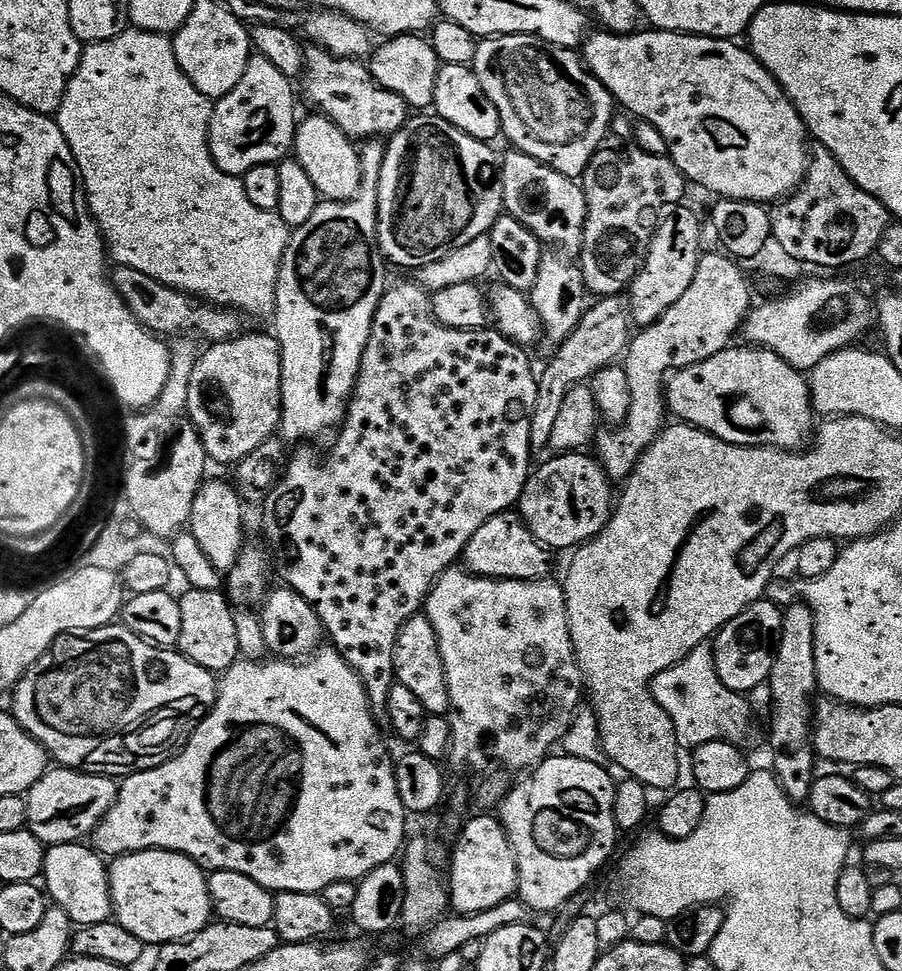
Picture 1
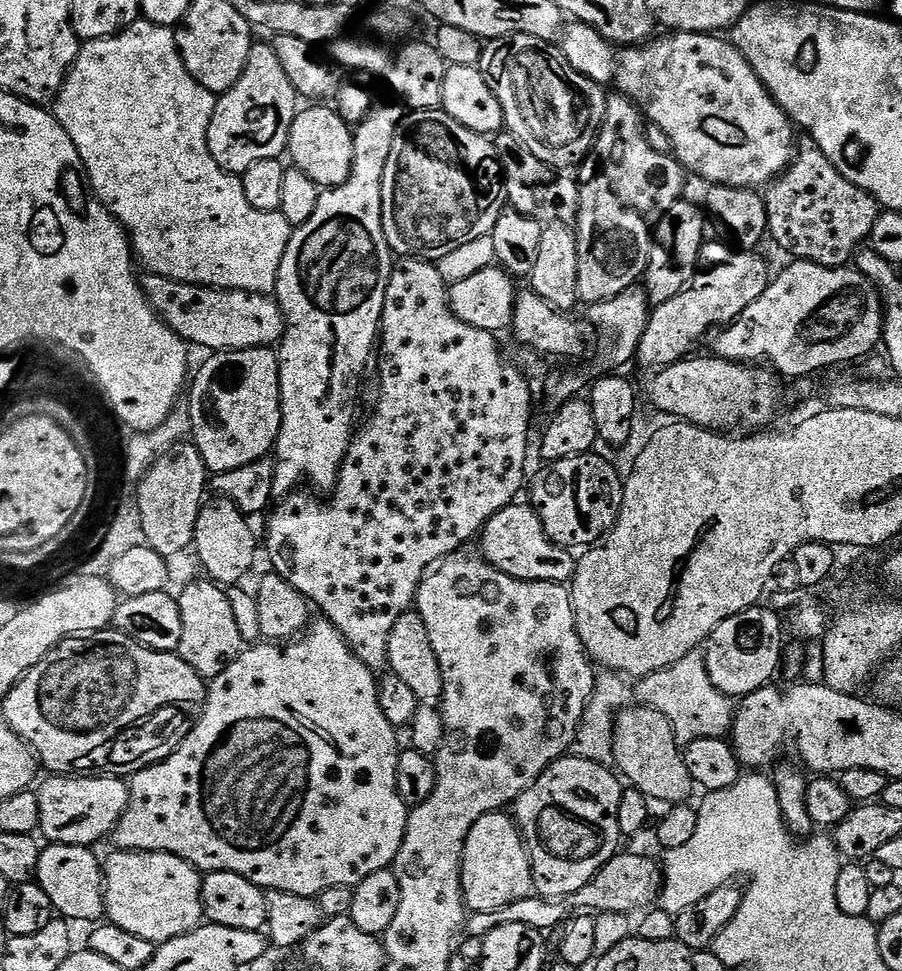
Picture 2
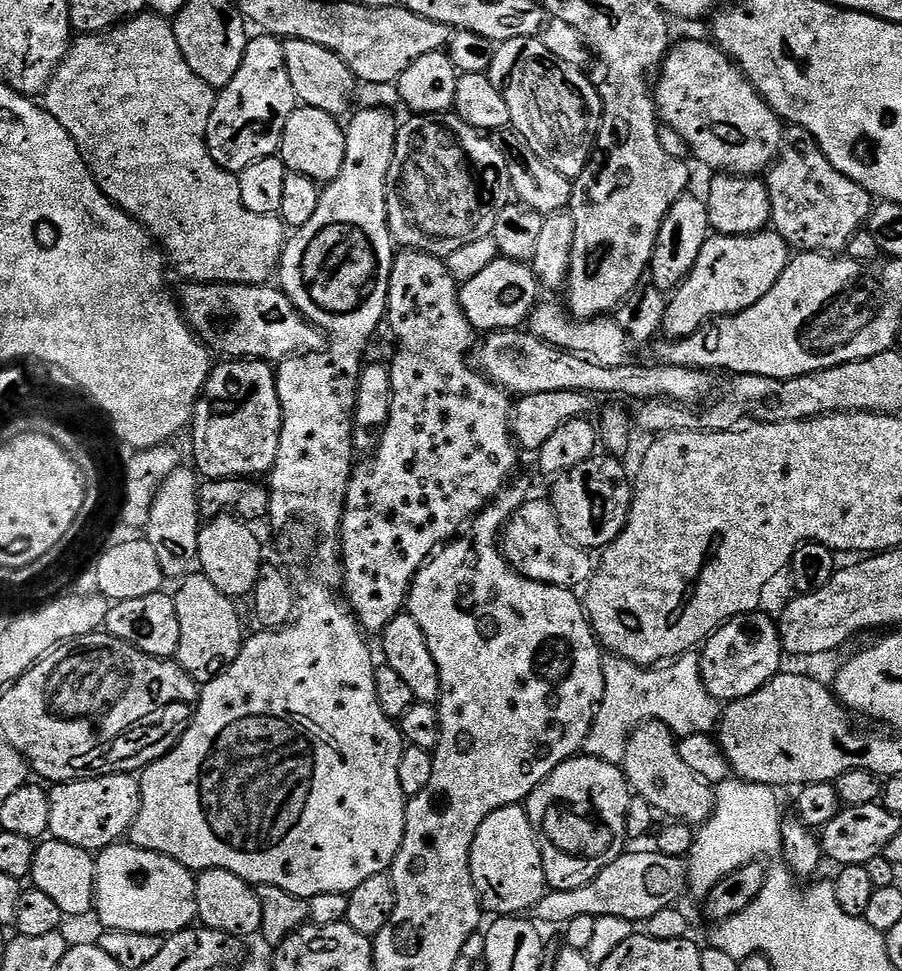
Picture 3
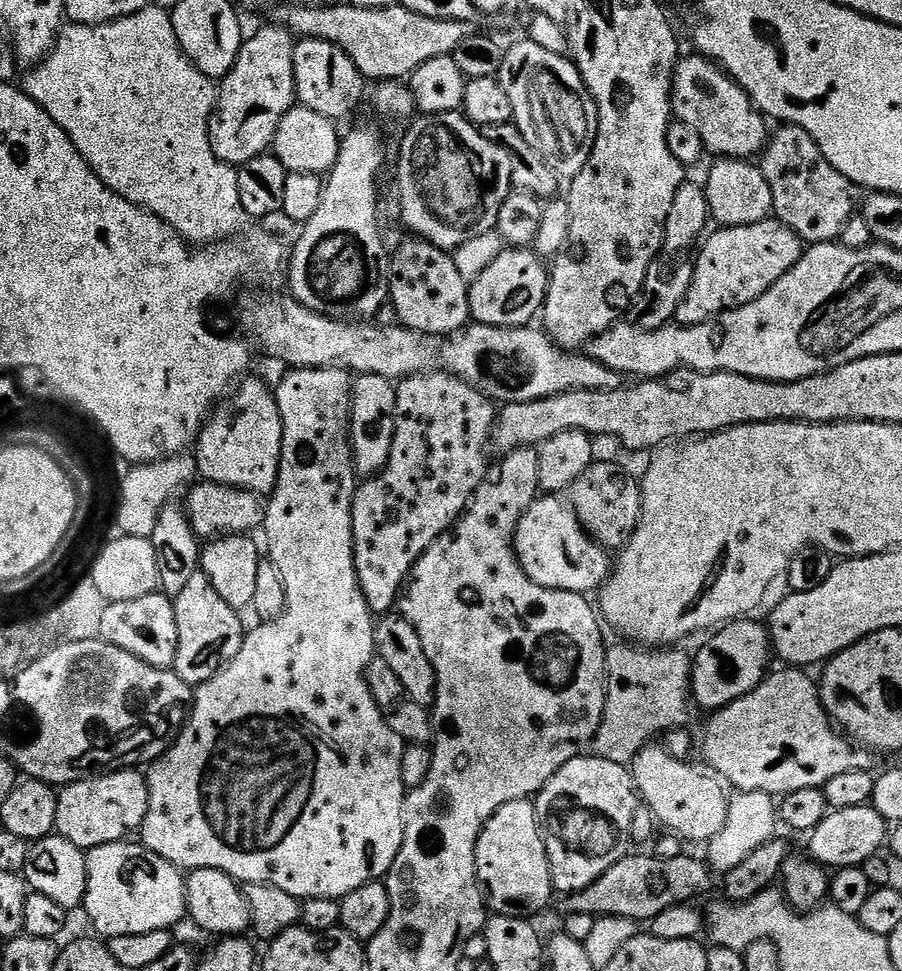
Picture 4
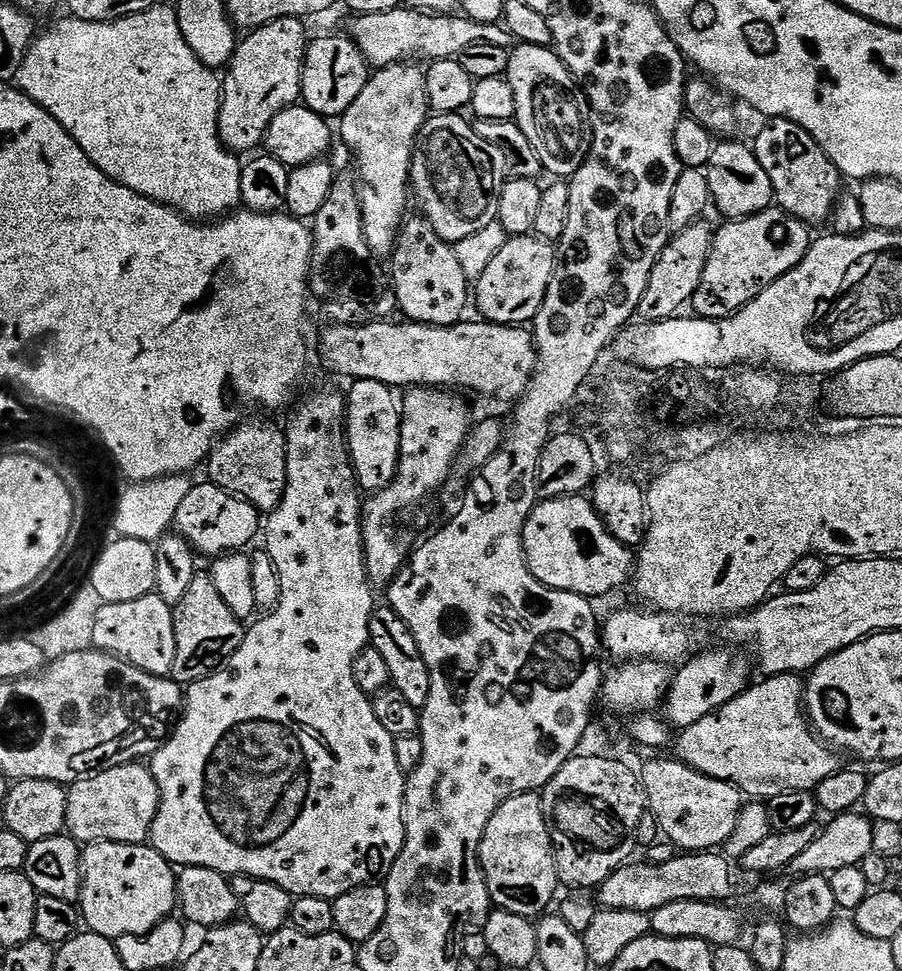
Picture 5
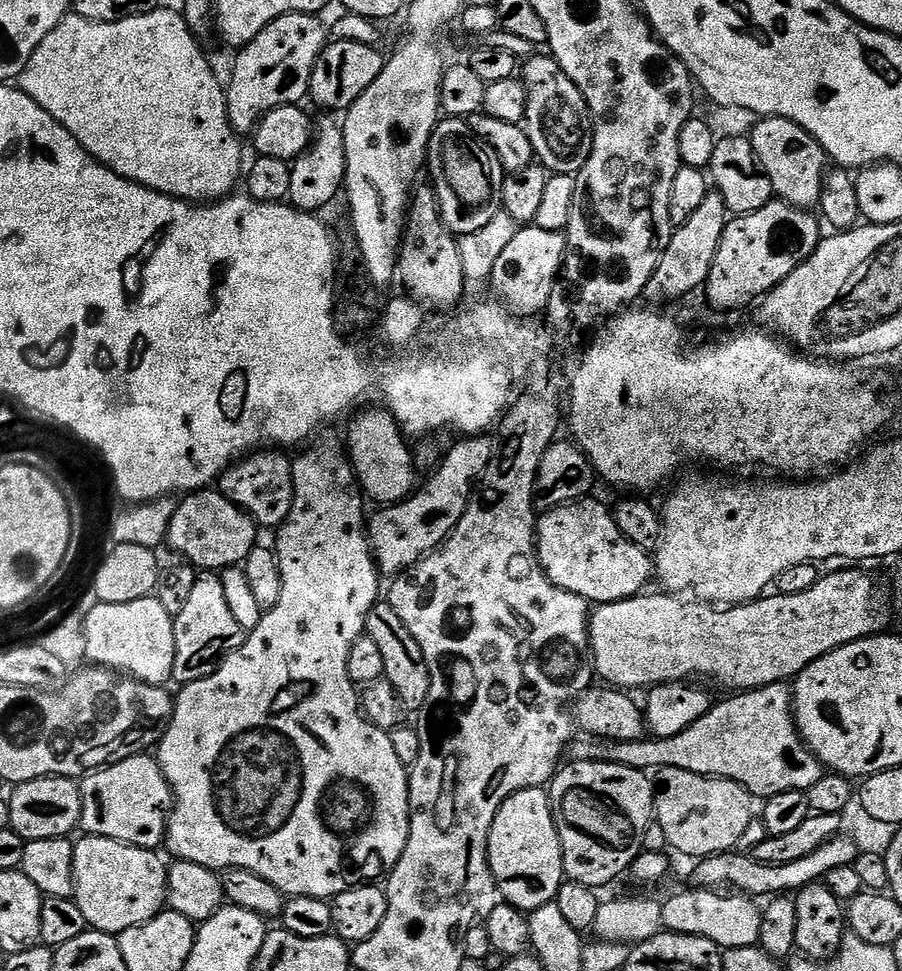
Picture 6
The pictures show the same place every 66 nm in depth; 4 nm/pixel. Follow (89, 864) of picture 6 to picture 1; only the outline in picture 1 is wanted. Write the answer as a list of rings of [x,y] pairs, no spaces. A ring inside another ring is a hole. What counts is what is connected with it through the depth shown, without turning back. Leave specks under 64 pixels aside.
[[[161,848],[117,856],[111,861],[108,881],[116,923],[126,926],[145,946],[185,940],[213,923],[208,876],[188,856]]]

